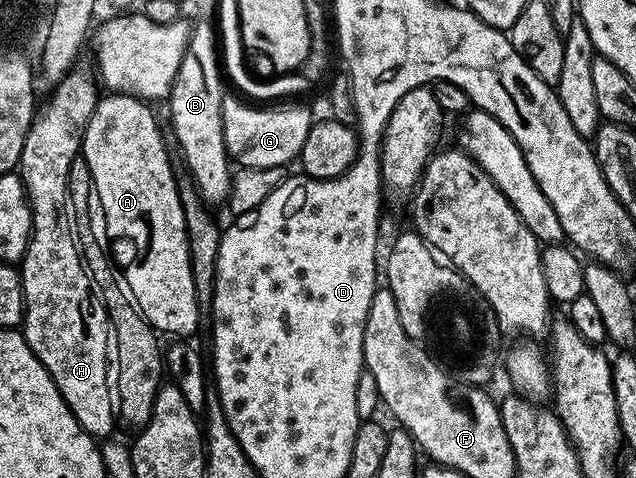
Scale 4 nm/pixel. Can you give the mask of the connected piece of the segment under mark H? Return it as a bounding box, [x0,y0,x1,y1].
[20,65,116,441]

